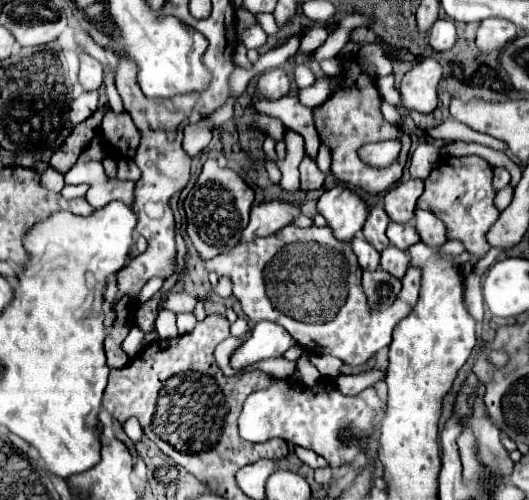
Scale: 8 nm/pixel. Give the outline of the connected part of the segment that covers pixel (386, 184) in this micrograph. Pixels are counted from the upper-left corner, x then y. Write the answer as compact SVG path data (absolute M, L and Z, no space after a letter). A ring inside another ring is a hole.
M359 53L355 55L345 55L341 59L341 75L339 75L339 87L335 93L331 93L327 97L327 101L323 101L321 105L317 105L313 109L313 119L315 119L315 129L319 133L319 139L323 145L327 145L331 149L331 171L333 175L351 187L361 187L363 191L367 191L369 195L377 195L381 191L391 189L403 175L403 167L407 163L407 155L409 155L409 145L411 139L407 133L403 133L399 127L387 123L381 115L381 95L377 91L377 73L373 67L365 65L363 59L359 57ZM387 139L401 139L403 149L397 157L397 161L393 161L387 167L373 167L367 165L359 159L359 147L367 145L367 143L379 143L379 141L387 141Z

